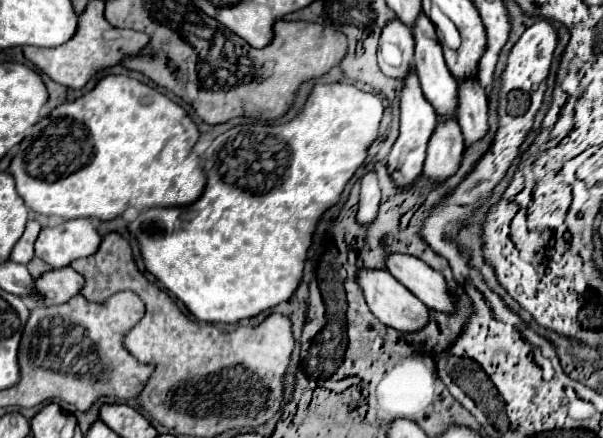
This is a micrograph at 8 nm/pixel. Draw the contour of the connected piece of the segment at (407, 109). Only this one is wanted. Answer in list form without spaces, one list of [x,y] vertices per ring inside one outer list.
[[[411,67],[411,71],[407,73],[407,79],[403,79],[403,91],[401,91],[401,133],[387,157],[389,171],[397,185],[407,187],[419,177],[423,161],[425,161],[427,143],[435,129],[435,123],[437,123],[435,109],[431,107],[431,103],[427,103],[427,97],[423,95],[419,87],[419,77],[415,75],[415,67]]]

